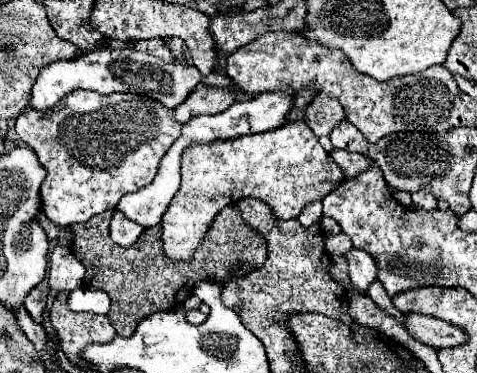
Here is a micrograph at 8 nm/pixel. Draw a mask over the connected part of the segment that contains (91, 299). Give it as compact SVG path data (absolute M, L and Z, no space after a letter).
M81 286L73 292L69 292L67 308L73 312L107 314L109 312L109 296L103 290L89 290L89 288Z

